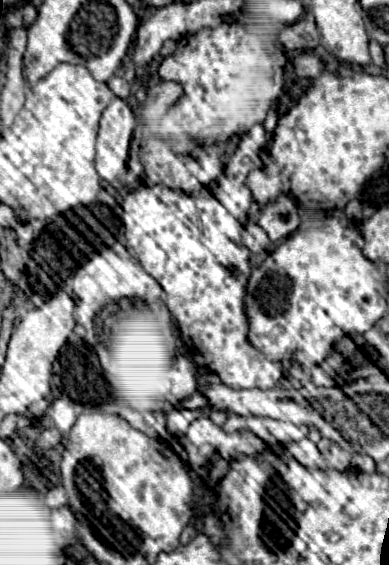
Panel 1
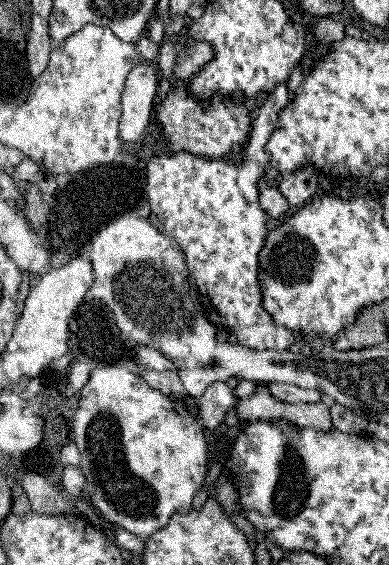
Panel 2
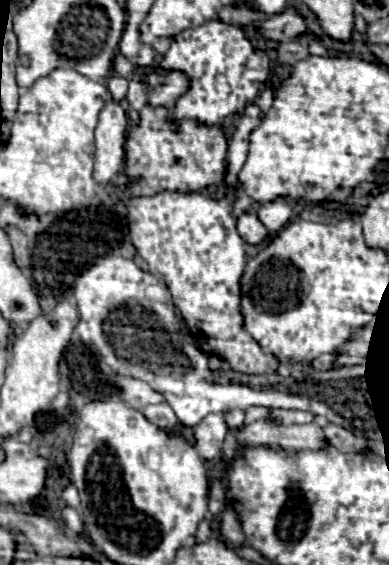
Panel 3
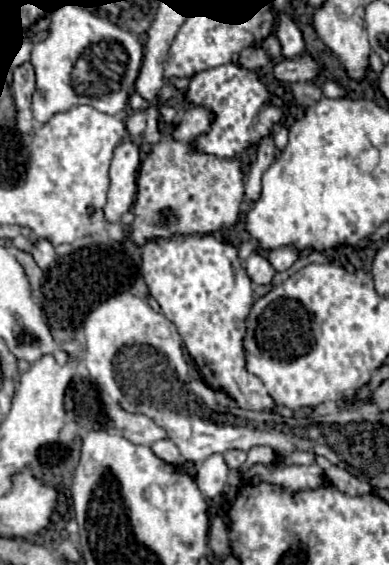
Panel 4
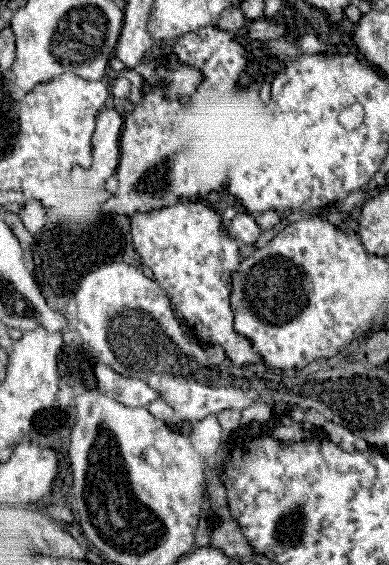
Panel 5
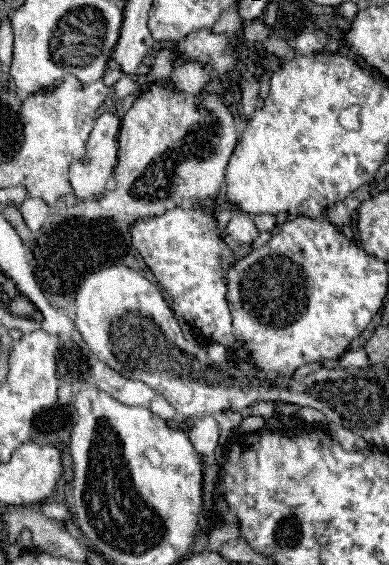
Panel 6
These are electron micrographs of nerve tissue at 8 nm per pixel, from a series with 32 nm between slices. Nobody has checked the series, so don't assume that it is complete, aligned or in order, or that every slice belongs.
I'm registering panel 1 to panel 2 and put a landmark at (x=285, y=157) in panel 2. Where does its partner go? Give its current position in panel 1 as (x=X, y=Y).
(x=262, y=193)

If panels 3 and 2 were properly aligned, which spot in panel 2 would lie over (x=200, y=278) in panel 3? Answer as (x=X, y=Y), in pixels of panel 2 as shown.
(x=216, y=247)

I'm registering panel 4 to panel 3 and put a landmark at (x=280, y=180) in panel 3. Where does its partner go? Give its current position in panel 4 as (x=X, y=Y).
(x=293, y=222)

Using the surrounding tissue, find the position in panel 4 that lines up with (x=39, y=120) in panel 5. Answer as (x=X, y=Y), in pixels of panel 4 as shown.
(x=55, y=153)

